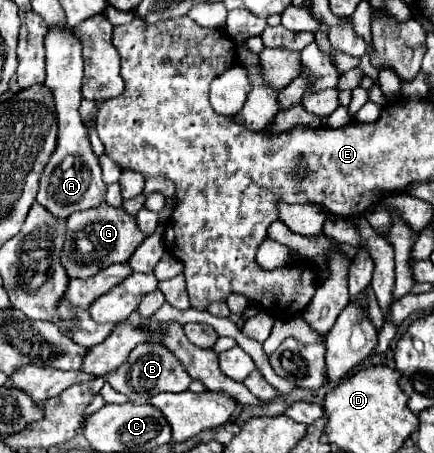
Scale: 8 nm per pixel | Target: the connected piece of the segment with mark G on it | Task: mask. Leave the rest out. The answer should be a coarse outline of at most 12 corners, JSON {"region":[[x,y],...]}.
{"region":[[109,204],[67,218],[63,266],[89,278],[147,238]]}

